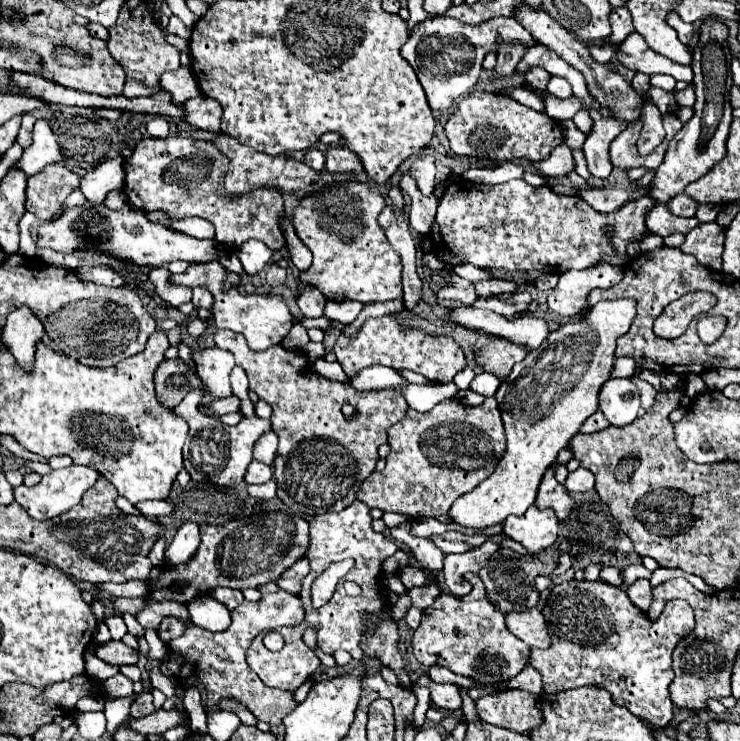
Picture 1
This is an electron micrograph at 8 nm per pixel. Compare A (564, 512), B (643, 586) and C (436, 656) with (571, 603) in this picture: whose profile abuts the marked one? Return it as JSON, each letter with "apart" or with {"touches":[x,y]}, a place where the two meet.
{"A":"apart","B":{"touches":[633,602]},"C":{"touches":[529,655]}}

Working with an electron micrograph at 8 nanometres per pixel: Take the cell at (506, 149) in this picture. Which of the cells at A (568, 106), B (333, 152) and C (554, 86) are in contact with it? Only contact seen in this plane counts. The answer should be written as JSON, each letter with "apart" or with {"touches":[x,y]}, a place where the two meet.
{"A":{"touches":[551,117]},"B":"apart","C":"apart"}

